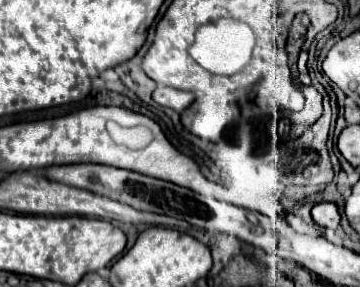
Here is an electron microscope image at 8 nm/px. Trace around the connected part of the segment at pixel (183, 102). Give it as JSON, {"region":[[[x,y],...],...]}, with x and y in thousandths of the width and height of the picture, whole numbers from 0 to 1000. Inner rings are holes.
{"region":[[[442,296],[431,317],[425,317],[425,345],[453,366],[453,373],[475,373],[486,380],[492,394],[503,394],[514,373],[525,373],[542,345],[542,331],[531,317],[503,317],[503,310],[486,310],[486,303],[458,303],[458,296]]]}

